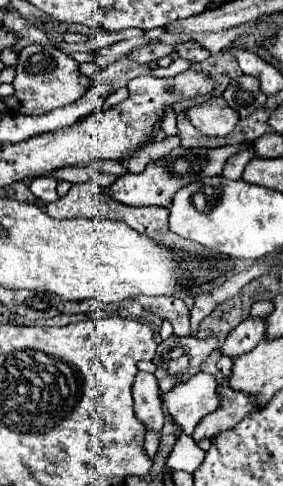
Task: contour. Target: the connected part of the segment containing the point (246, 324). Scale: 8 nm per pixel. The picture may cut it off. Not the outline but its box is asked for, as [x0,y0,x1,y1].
[220,319,264,359]

